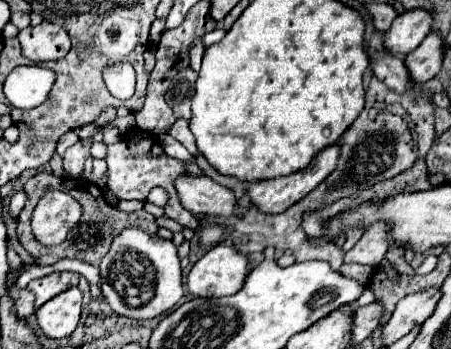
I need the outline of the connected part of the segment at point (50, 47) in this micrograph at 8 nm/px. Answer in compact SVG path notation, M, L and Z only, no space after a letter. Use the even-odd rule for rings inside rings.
M50 21L22 29L18 39L22 43L22 53L36 63L58 61L70 51L70 37L66 29Z

